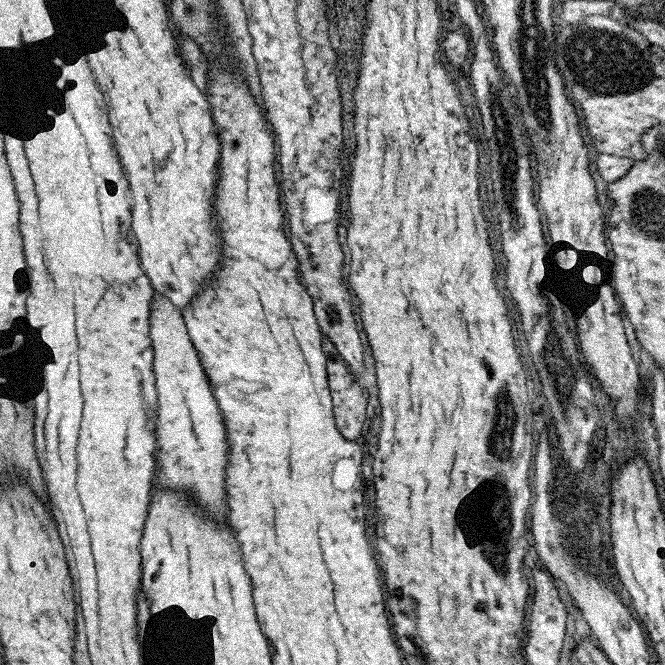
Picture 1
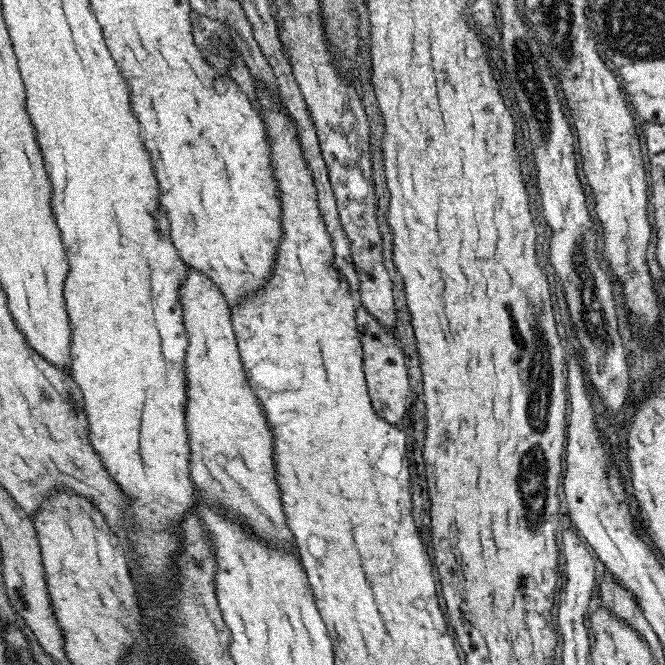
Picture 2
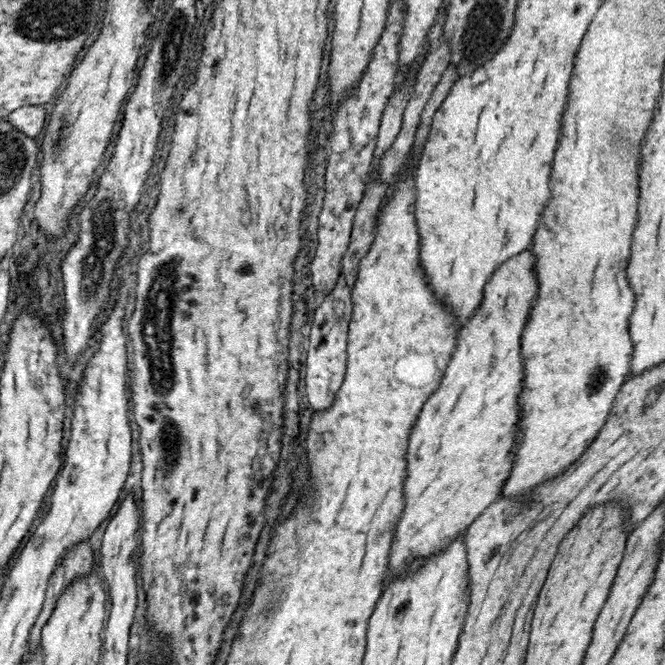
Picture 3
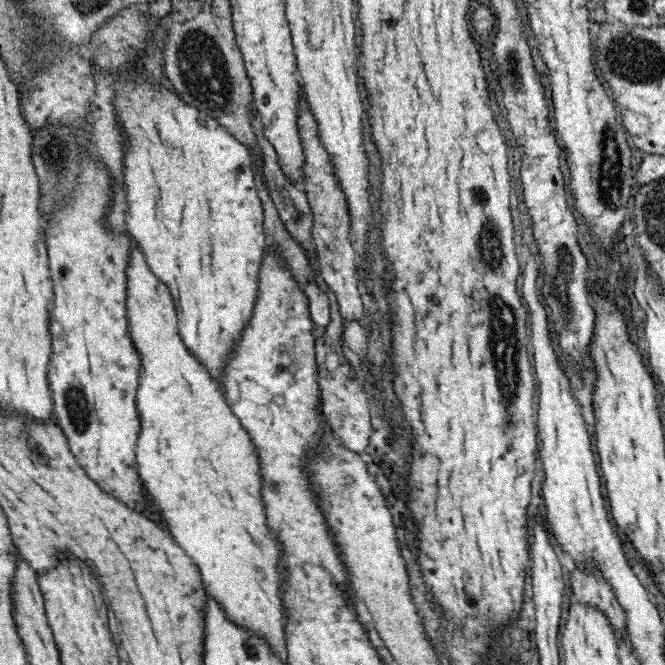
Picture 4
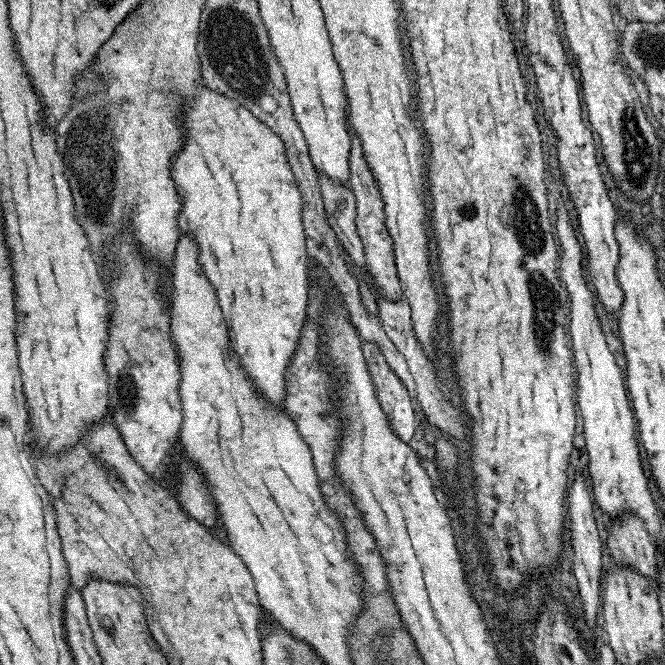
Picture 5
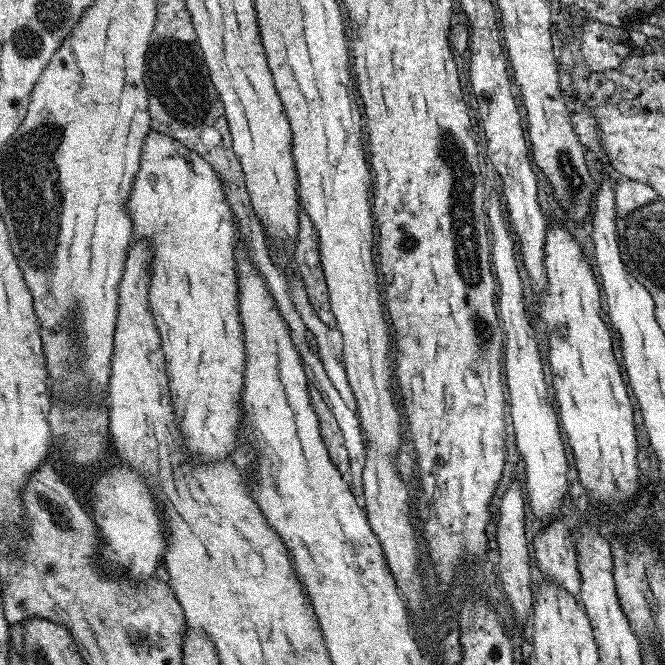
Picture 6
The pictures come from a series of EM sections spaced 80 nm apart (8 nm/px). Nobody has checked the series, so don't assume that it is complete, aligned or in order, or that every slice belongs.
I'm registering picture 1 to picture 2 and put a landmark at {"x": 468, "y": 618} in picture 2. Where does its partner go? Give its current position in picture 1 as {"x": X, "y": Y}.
{"x": 420, "y": 631}

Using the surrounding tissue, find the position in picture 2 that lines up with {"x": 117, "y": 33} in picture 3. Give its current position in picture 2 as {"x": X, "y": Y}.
{"x": 587, "y": 51}

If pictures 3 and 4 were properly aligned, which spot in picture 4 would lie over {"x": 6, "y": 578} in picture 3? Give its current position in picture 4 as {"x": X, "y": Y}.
{"x": 662, "y": 627}

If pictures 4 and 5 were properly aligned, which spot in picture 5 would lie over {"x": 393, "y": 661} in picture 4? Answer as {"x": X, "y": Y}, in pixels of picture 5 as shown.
{"x": 438, "y": 652}

